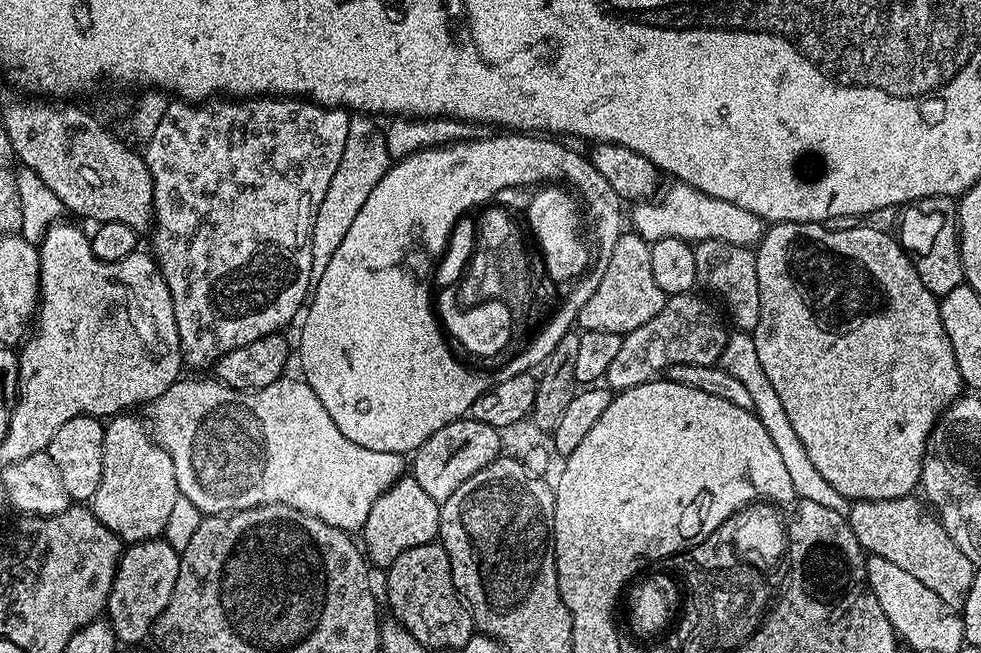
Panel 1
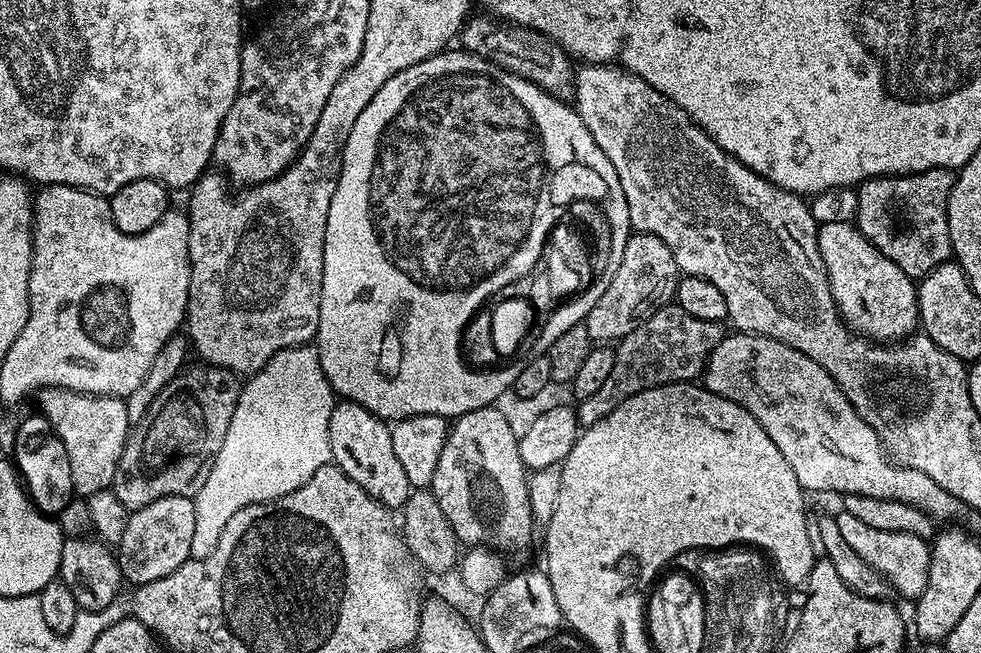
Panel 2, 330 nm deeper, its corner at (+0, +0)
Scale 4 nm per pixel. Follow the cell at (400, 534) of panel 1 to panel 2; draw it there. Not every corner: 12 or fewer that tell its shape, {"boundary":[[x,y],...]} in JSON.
{"boundary":[[341,399],[328,437],[359,491],[389,510],[414,489],[385,421]]}

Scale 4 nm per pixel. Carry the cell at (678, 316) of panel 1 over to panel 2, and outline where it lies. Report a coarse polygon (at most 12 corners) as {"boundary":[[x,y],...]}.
{"boundary":[[675,302],[615,345],[614,370],[579,401],[602,422],[642,390],[695,381],[726,335]]}

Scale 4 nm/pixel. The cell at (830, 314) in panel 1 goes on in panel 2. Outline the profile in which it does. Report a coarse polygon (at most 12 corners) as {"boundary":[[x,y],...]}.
{"boundary":[[855,223],[819,225],[840,317],[899,342],[920,323],[917,285]]}

